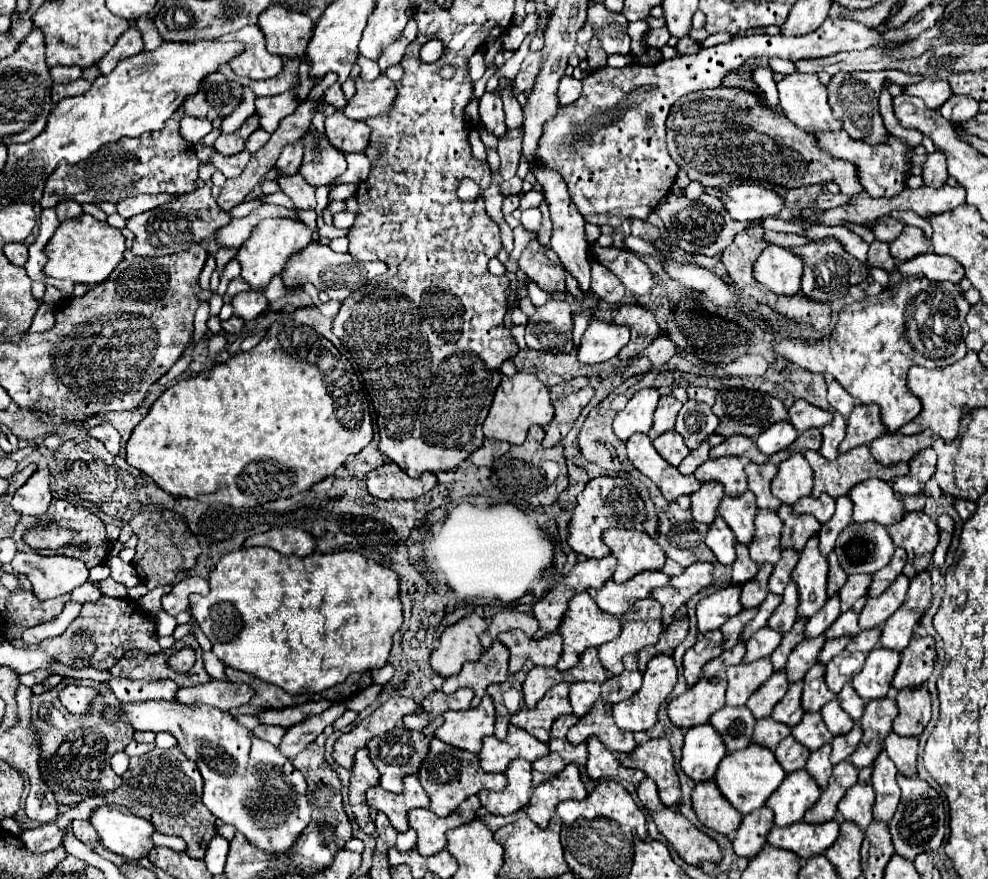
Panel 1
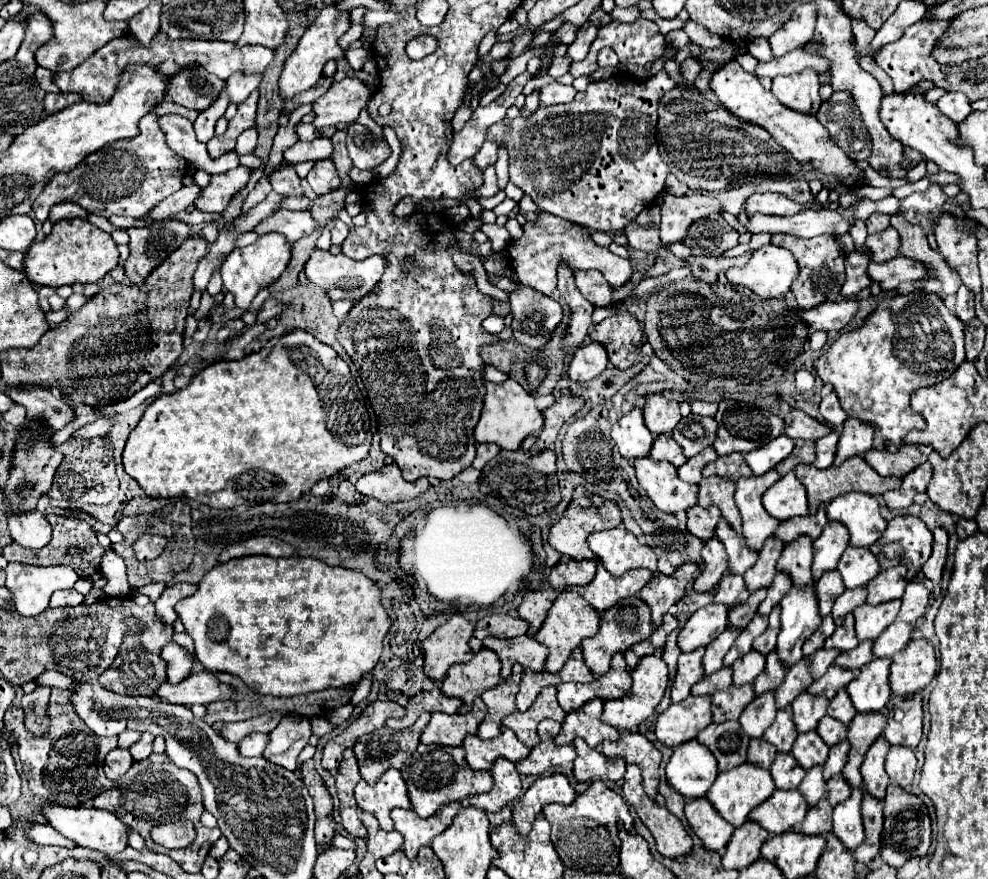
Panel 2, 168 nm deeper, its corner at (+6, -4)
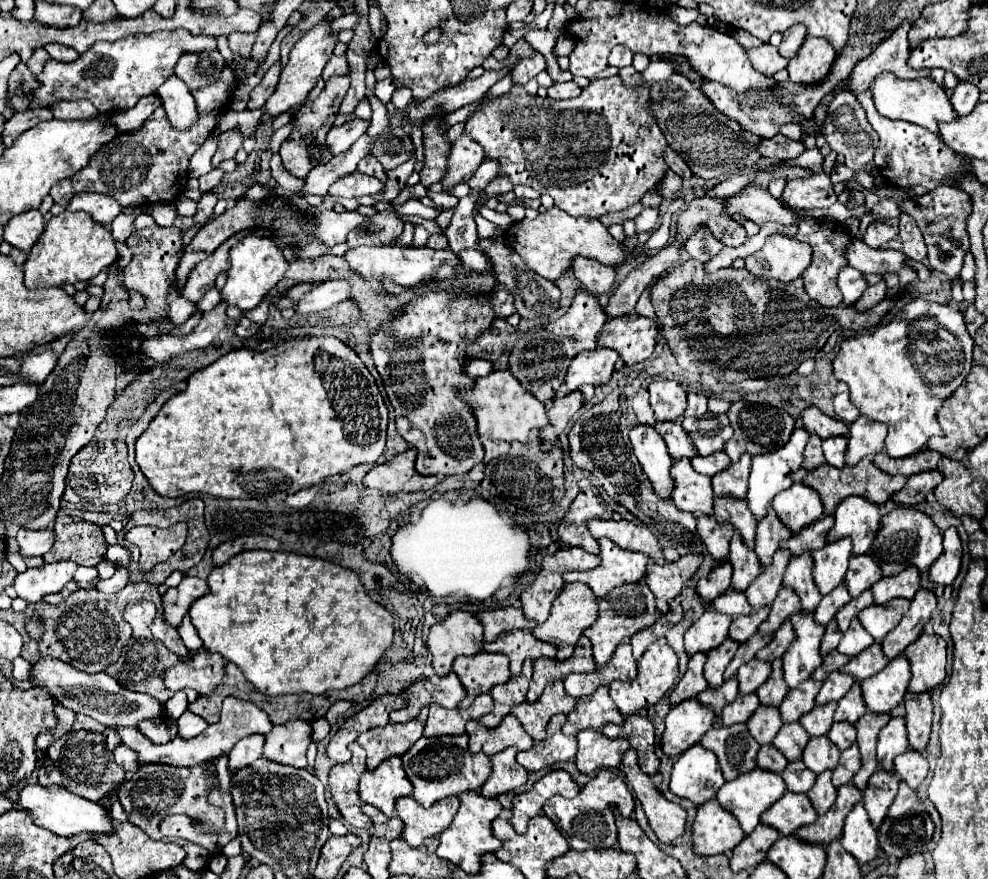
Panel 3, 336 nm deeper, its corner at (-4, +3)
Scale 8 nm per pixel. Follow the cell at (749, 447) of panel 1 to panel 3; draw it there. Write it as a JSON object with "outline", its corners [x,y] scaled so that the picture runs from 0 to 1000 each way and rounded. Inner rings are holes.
{"outline":[[[752,515],[746,527],[740,527],[736,534],[722,540],[720,547],[724,563],[742,563],[752,568],[756,563],[758,531],[760,531],[760,518]]]}

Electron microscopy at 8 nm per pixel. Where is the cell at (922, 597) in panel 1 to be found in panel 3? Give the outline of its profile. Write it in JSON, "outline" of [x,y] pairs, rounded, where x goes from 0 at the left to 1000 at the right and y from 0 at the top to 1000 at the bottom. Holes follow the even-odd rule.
{"outline":[[[930,670],[922,681],[922,693],[912,704],[912,709],[898,720],[892,736],[898,750],[906,750],[914,743],[918,734],[922,734],[934,718],[936,709],[942,704],[944,693],[948,691],[948,679],[940,670]]]}

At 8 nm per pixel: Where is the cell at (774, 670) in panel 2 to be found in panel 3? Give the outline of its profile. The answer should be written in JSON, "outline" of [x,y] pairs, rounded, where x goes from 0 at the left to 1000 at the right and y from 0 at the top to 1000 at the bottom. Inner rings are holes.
{"outline":[[[790,747],[782,750],[782,763],[778,768],[778,772],[770,779],[770,784],[766,784],[766,791],[768,791],[768,797],[770,800],[776,800],[776,802],[784,802],[788,804],[793,793],[797,791],[799,782],[793,772],[793,759],[790,759]]]}

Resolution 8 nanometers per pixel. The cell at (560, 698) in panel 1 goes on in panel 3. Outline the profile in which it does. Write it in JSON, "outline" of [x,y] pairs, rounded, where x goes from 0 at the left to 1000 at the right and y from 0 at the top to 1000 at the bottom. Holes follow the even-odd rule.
{"outline":[[[558,775],[548,793],[541,800],[527,800],[517,807],[517,811],[527,820],[531,832],[541,841],[552,841],[552,827],[558,813],[562,811],[578,811],[578,807],[584,802],[582,793],[576,793],[570,784],[570,775]]]}

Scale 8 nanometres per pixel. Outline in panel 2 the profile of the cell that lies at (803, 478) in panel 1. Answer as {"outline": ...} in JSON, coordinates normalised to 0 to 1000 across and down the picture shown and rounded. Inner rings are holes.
{"outline":[[[803,537],[793,542],[772,562],[774,580],[786,592],[799,592],[803,587],[817,587],[817,564],[813,551]]]}

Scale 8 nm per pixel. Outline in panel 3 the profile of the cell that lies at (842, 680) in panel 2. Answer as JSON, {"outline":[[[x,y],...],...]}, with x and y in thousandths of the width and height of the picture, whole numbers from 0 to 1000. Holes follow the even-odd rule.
{"outline":[[[839,766],[839,770],[833,775],[833,782],[827,791],[827,800],[833,802],[833,800],[839,800],[839,797],[849,797],[863,779],[865,770],[863,768],[857,768],[857,766]]]}

